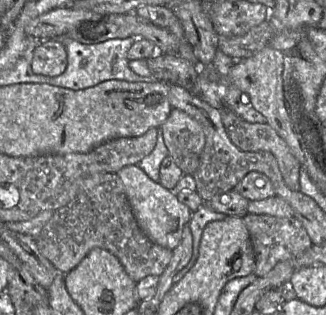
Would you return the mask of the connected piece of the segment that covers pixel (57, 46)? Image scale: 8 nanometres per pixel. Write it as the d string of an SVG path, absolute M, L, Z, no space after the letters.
M46 39L32 51L32 71L38 75L55 77L61 75L67 67L67 51L58 39Z

